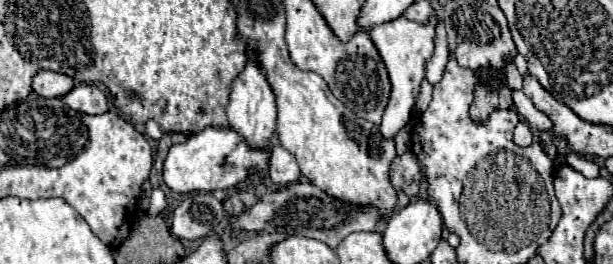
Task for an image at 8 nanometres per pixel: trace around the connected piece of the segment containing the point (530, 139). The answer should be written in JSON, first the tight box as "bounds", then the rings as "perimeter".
{"bounds":[513,121,535,147],"perimeter":[[[525,121],[517,123],[517,127],[513,131],[513,143],[517,147],[529,147],[529,145],[535,143],[535,133],[533,133],[533,129]]]}

